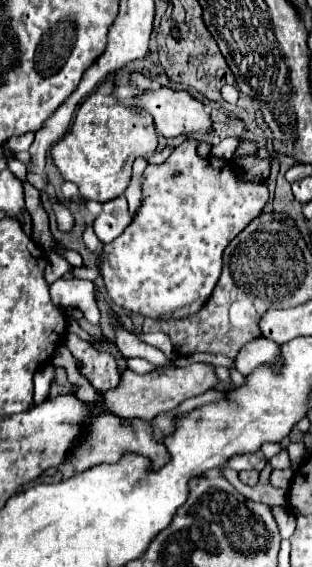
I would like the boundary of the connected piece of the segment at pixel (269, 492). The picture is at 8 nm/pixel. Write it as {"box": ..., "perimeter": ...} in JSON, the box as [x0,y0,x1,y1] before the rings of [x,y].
{"box":[229,473,287,505],"perimeter":[[[237,473],[235,475],[231,479],[229,478],[229,482],[235,485],[245,497],[249,497],[253,501],[267,503],[267,505],[285,505],[285,501],[287,501],[285,489],[275,489],[273,485],[263,485],[263,483],[257,483],[255,487],[249,487],[249,485],[241,483]]]}

